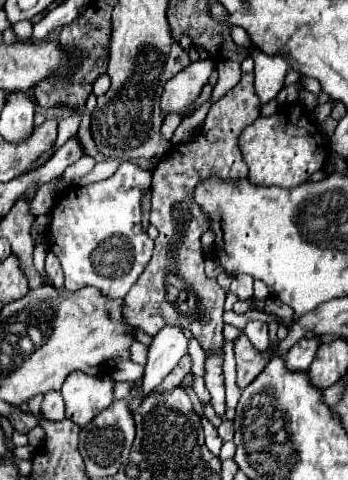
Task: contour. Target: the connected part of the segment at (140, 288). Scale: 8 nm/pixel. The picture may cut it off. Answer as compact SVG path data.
M243 74L239 84L235 88L231 88L221 100L217 100L205 122L201 128L201 134L191 140L191 142L183 142L177 144L175 150L171 150L169 154L165 154L159 164L153 170L153 184L151 184L151 200L153 200L153 208L151 208L151 224L155 224L155 228L159 230L159 236L155 240L155 252L153 258L149 262L149 266L145 268L145 272L141 274L141 278L133 284L133 288L129 290L129 294L125 296L125 316L127 320L131 320L131 324L135 324L137 328L143 328L147 334L155 336L163 326L173 326L173 324L185 324L185 328L189 328L193 332L193 336L199 340L203 350L211 350L213 354L205 358L205 386L211 394L211 404L217 412L219 418L223 418L226 412L225 403L225 374L223 374L223 304L225 304L225 296L227 292L217 284L217 280L209 280L203 272L203 250L201 250L201 234L211 226L211 220L203 214L201 206L195 202L193 198L193 190L201 180L207 180L211 176L219 178L219 180L241 180L247 176L247 164L243 160L243 154L239 150L239 136L241 132L259 116L259 98L255 94L255 86L253 86L253 74Z

